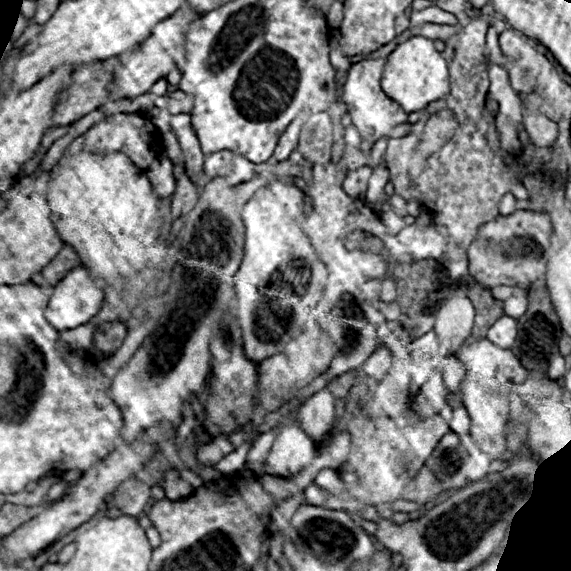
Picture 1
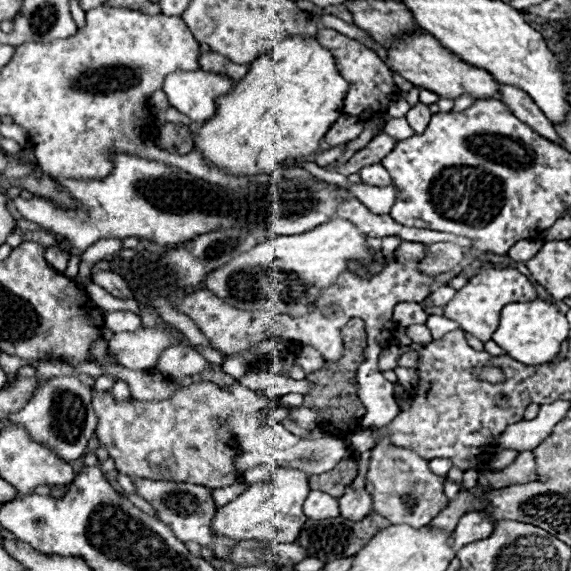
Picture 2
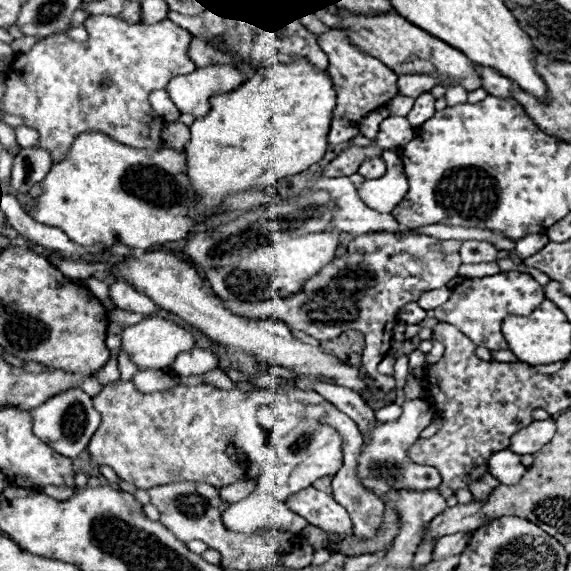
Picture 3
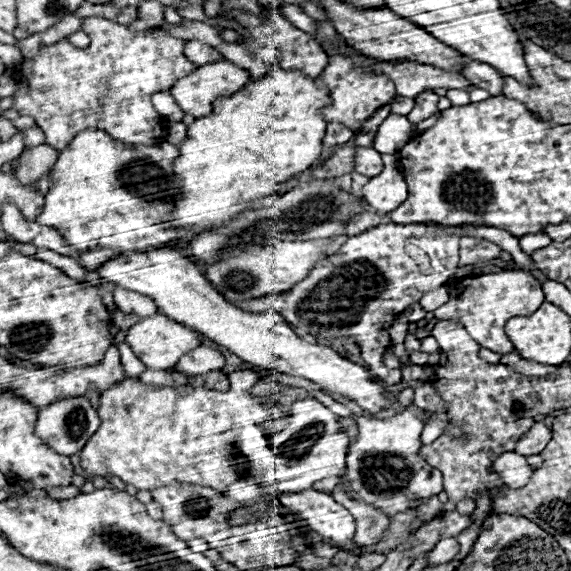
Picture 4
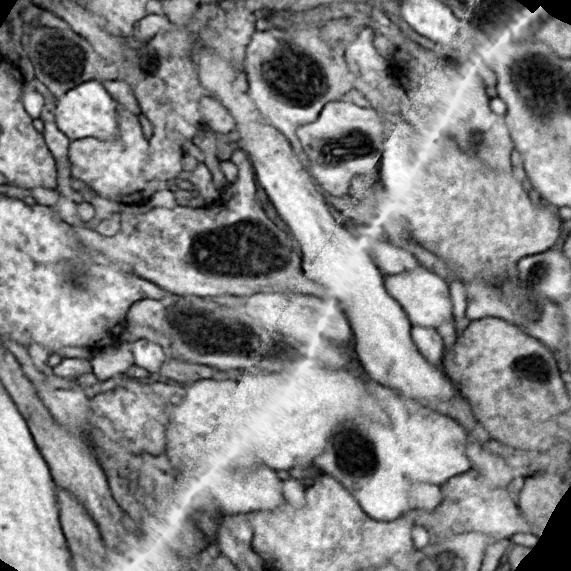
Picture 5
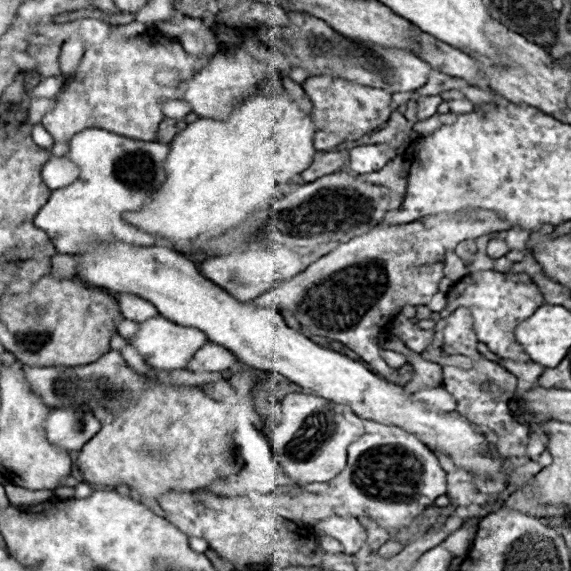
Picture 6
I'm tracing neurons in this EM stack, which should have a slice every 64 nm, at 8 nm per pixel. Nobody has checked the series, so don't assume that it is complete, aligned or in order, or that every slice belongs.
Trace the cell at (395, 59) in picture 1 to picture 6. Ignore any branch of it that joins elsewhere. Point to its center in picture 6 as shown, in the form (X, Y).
(550, 334)

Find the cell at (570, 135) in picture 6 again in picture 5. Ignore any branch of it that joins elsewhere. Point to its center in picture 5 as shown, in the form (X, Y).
(30, 281)

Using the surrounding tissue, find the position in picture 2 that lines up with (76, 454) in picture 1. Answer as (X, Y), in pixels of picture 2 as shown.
(53, 150)

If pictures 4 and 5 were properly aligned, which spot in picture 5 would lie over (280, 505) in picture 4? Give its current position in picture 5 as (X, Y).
(402, 105)

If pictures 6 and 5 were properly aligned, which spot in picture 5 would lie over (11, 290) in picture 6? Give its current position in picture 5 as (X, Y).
(525, 421)

